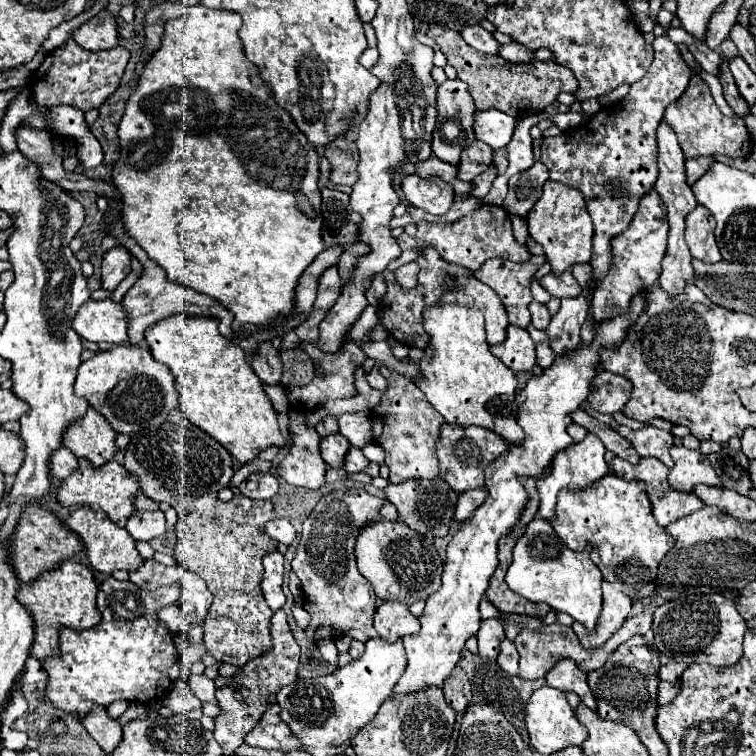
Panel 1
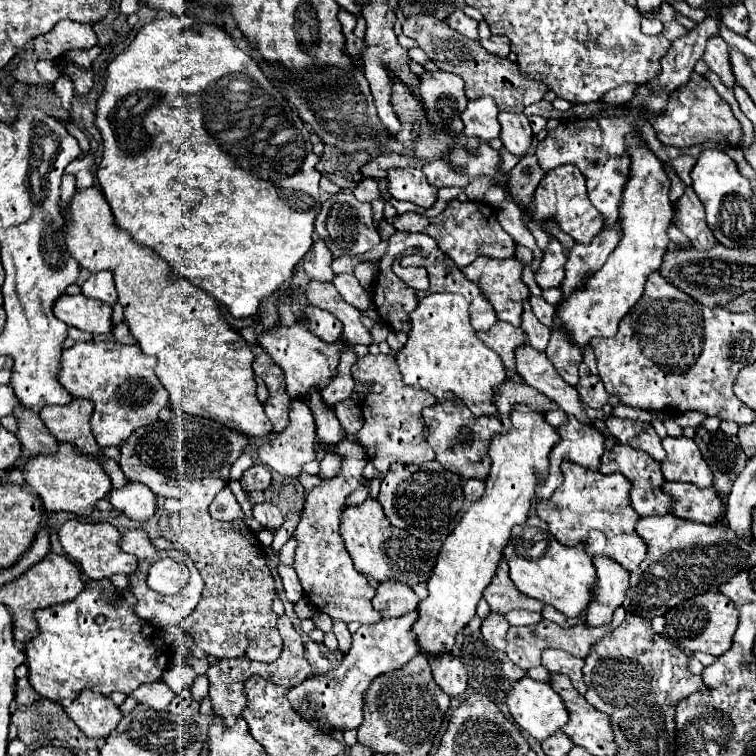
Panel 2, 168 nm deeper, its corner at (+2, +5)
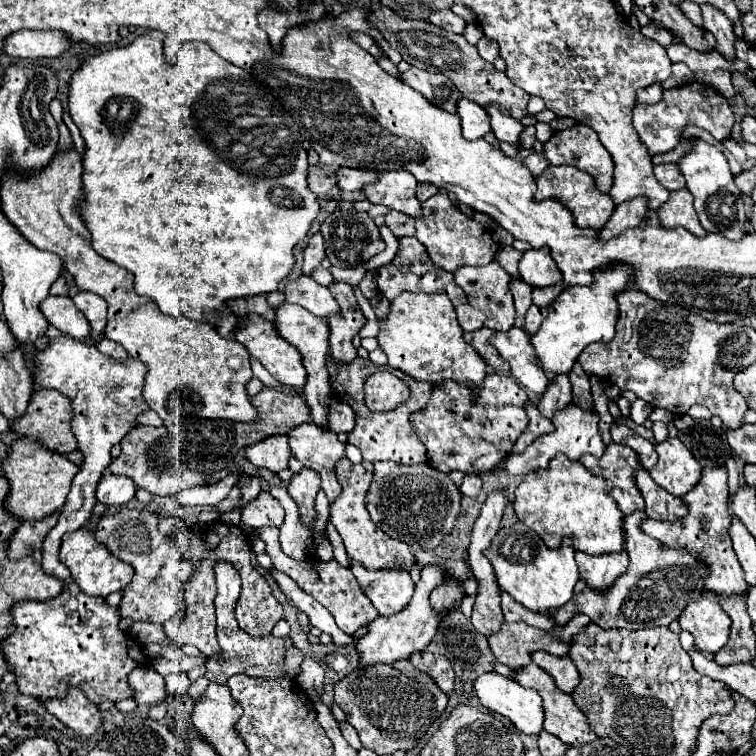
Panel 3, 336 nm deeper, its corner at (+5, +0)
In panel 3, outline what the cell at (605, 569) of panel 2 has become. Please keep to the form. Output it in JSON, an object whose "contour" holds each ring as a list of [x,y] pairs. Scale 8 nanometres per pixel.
{"contour":[[[625,549],[619,553],[603,553],[603,555],[587,555],[577,551],[575,559],[579,565],[581,579],[585,579],[587,585],[593,589],[609,589],[609,585],[613,585],[613,581],[629,565]]]}

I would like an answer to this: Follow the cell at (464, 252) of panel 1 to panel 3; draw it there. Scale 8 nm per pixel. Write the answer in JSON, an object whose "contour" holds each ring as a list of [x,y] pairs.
{"contour":[[[437,193],[431,199],[427,199],[421,207],[423,207],[423,215],[419,219],[405,217],[403,213],[397,213],[397,211],[389,211],[385,215],[385,225],[391,229],[391,233],[397,239],[401,237],[419,239],[425,245],[433,265],[449,273],[457,271],[463,265],[487,265],[493,261],[495,253],[499,251],[499,245],[491,239],[491,233],[483,225],[479,225],[475,219],[455,209],[447,195]]]}

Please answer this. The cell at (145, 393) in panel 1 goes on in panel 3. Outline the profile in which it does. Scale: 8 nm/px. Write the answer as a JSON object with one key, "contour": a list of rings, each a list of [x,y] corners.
{"contour":[[[71,337],[49,339],[47,347],[43,351],[35,351],[31,359],[33,365],[37,367],[35,385],[55,389],[71,401],[73,407],[71,431],[77,437],[77,445],[83,455],[83,463],[79,465],[79,473],[73,479],[71,491],[63,505],[63,513],[57,525],[47,533],[43,541],[43,571],[69,585],[71,573],[59,561],[61,537],[69,531],[81,529],[87,523],[87,519],[91,517],[91,509],[97,503],[95,499],[97,481],[101,479],[103,471],[111,461],[111,453],[109,453],[111,447],[117,445],[129,433],[129,429],[137,425],[137,415],[149,409],[145,407],[145,401],[141,401],[141,389],[145,383],[145,365],[141,365],[139,361],[131,361],[131,357],[125,363],[113,361],[111,357],[99,353],[95,345],[91,345],[89,341],[77,341]]]}

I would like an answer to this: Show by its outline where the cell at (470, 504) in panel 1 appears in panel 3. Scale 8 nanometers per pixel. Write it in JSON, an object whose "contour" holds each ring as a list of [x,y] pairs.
{"contour":[[[467,473],[461,483],[461,493],[467,497],[477,497],[481,491],[481,477],[477,473]]]}

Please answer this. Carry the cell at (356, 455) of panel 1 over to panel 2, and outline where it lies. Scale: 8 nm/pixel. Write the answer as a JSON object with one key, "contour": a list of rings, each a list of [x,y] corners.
{"contour":[[[326,452],[326,458],[320,462],[320,476],[322,478],[334,478],[336,472],[340,472],[344,458],[336,452]]]}

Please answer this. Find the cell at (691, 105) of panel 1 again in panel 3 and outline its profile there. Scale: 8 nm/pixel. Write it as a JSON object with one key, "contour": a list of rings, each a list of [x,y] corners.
{"contour":[[[697,81],[671,89],[663,89],[663,99],[655,105],[635,105],[633,107],[633,129],[641,137],[641,143],[647,147],[649,155],[667,153],[675,149],[683,127],[689,123],[707,129],[715,139],[723,141],[731,135],[735,117],[731,113],[727,99],[719,91],[715,91],[713,87],[705,83],[697,83]]]}

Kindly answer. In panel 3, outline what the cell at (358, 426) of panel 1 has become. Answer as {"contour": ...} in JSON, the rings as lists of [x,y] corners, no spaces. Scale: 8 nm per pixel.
{"contour":[[[333,399],[329,403],[329,413],[327,413],[327,427],[335,433],[349,433],[355,425],[355,413],[349,405],[345,405],[339,399]]]}

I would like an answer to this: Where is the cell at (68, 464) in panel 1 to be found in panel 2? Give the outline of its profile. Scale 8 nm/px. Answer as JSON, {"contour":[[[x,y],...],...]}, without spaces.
{"contour":[[[16,408],[14,416],[18,418],[18,424],[20,424],[16,436],[20,438],[26,450],[30,450],[32,454],[42,454],[42,456],[50,456],[58,452],[60,448],[58,440],[48,432],[48,428],[44,426],[44,422],[40,420],[36,412],[28,412],[26,408]]]}

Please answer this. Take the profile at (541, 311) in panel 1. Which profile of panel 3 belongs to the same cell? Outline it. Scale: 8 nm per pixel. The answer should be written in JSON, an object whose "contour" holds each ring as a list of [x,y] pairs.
{"contour":[[[531,305],[529,311],[527,311],[527,315],[525,315],[525,323],[523,323],[521,329],[523,329],[527,335],[533,335],[535,329],[537,329],[537,327],[541,325],[541,321],[545,319],[545,315],[547,315],[547,307]]]}

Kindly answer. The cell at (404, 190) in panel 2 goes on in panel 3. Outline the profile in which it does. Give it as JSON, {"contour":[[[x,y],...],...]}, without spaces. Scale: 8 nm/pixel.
{"contour":[[[383,171],[377,181],[363,187],[369,203],[385,205],[409,217],[421,217],[421,203],[415,197],[417,179],[405,171]]]}

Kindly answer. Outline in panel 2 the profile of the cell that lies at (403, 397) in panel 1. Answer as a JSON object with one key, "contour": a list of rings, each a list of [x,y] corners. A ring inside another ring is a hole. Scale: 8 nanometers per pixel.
{"contour":[[[366,354],[352,366],[354,380],[362,382],[378,382],[382,386],[382,392],[368,394],[362,400],[362,414],[364,414],[364,426],[356,434],[358,442],[368,454],[368,460],[374,464],[374,468],[380,474],[386,474],[390,470],[392,462],[404,462],[404,464],[426,464],[434,460],[434,452],[428,446],[424,438],[424,424],[422,424],[422,410],[432,406],[434,400],[428,396],[428,392],[420,392],[416,388],[408,388],[400,380],[400,372],[396,372],[396,360],[386,354]],[[370,396],[382,396],[374,400],[374,412],[372,412],[372,400]],[[380,402],[384,406],[380,406]]]}

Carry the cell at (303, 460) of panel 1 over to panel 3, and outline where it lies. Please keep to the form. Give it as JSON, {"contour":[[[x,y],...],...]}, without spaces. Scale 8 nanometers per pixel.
{"contour":[[[271,435],[271,437],[265,437],[263,441],[247,445],[245,457],[255,467],[267,467],[273,473],[287,469],[287,461],[291,457],[287,435]]]}

